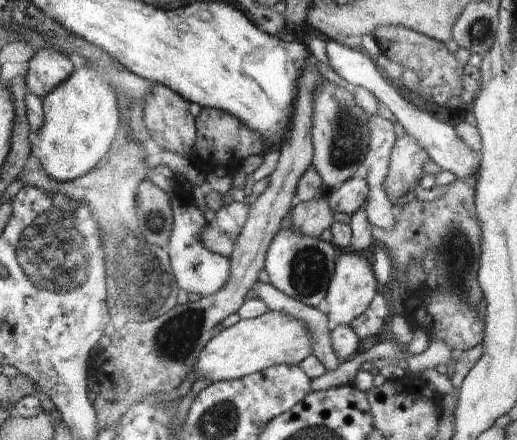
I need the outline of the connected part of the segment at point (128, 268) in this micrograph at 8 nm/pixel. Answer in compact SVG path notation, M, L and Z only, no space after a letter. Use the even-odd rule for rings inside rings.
M131 144L125 150L111 151L107 162L99 168L95 167L93 172L88 172L82 178L77 178L71 182L59 182L49 177L45 172L39 170L24 170L19 174L18 179L26 186L35 186L45 190L50 195L63 194L65 198L75 202L81 202L89 206L93 220L99 226L99 239L104 253L104 266L106 267L106 288L107 297L113 300L113 307L118 313L124 313L129 321L145 322L156 316L169 312L177 305L176 293L178 284L170 265L168 251L156 246L149 246L142 237L138 218L135 210L135 188L141 180L145 179L150 166L143 166L144 146Z

